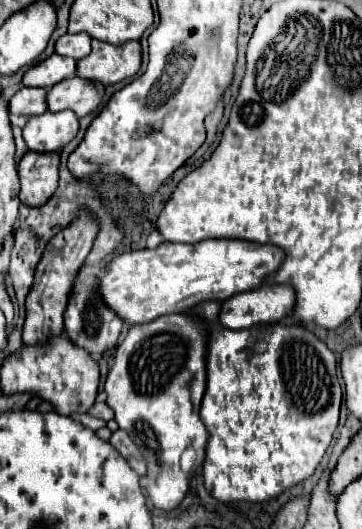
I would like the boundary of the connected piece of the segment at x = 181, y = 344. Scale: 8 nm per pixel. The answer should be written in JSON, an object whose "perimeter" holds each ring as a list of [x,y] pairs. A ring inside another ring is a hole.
{"perimeter":[[[165,315],[157,317],[145,325],[131,325],[123,343],[117,345],[113,355],[113,367],[105,379],[107,405],[115,411],[115,421],[119,429],[125,429],[133,443],[141,449],[147,461],[147,477],[151,481],[147,493],[157,509],[169,511],[175,509],[189,489],[189,477],[181,471],[179,459],[187,447],[193,447],[197,453],[199,465],[205,459],[207,429],[199,419],[199,407],[205,391],[205,345],[207,345],[207,323],[191,315]]]}

